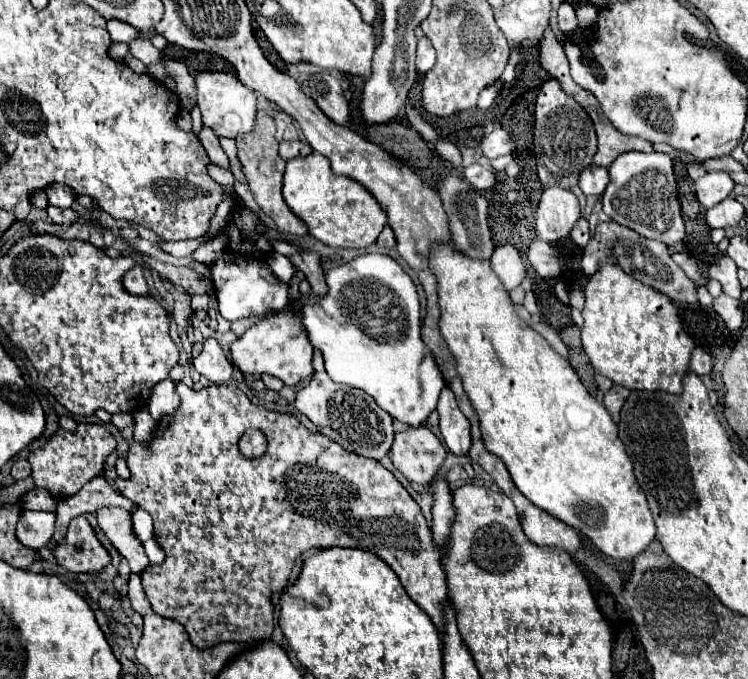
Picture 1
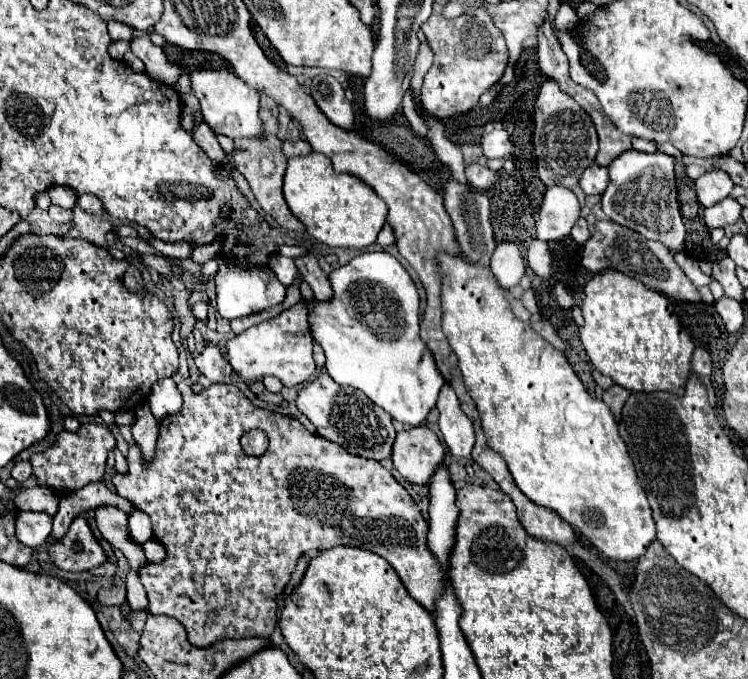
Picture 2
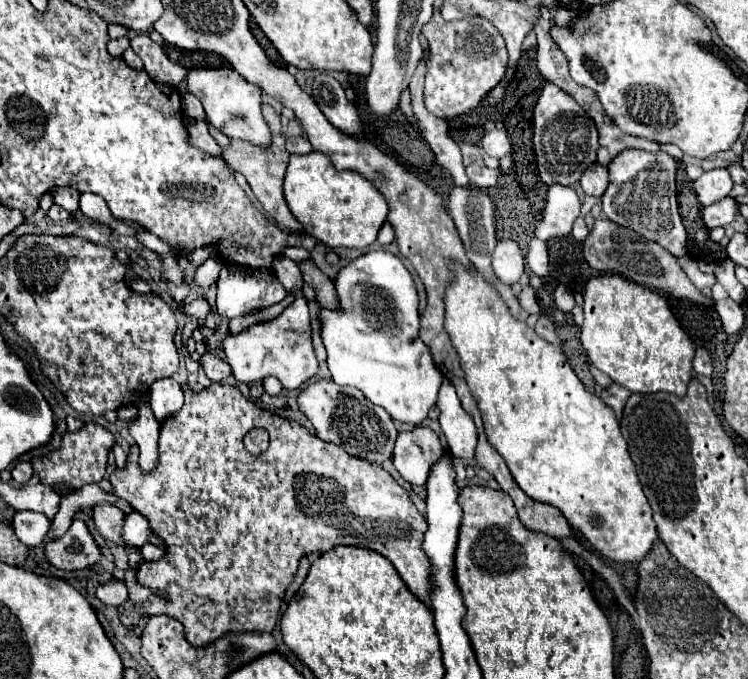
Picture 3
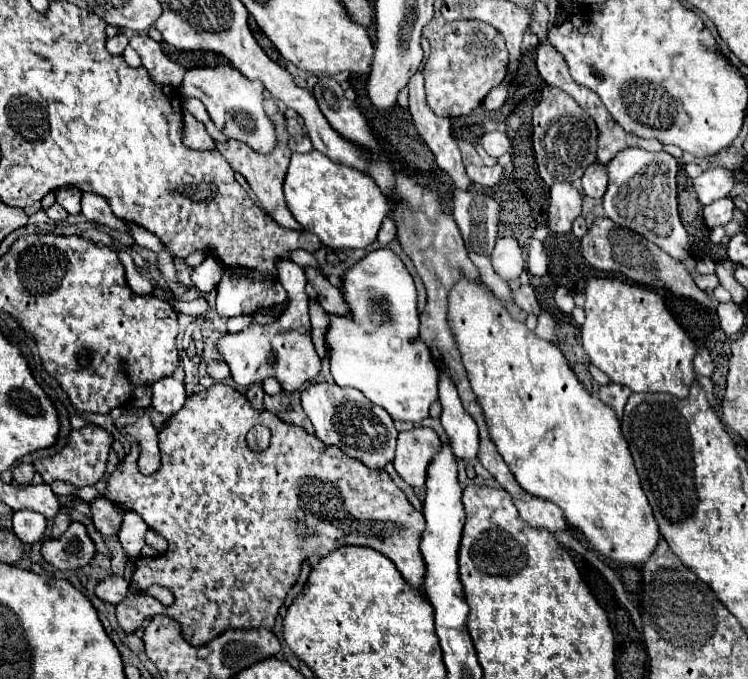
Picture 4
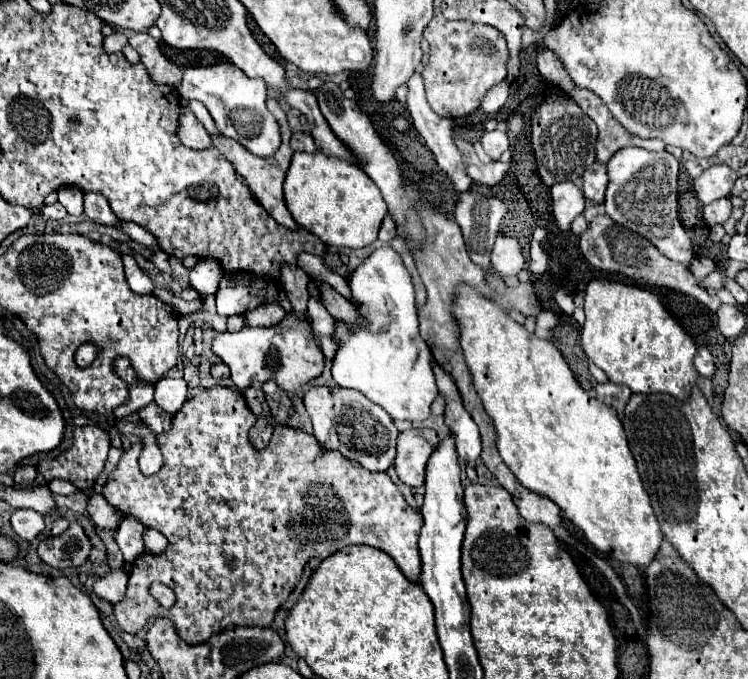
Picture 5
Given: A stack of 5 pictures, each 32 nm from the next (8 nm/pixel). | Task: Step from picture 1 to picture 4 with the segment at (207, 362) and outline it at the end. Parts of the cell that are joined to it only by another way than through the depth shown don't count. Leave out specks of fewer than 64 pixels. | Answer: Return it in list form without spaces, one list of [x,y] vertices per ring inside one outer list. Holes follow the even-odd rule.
[[[210,360],[208,366],[206,366],[206,372],[208,372],[210,378],[214,378],[214,380],[218,380],[218,382],[222,382],[222,380],[226,380],[226,378],[230,376],[228,364],[222,364],[222,362],[218,362],[218,360]]]

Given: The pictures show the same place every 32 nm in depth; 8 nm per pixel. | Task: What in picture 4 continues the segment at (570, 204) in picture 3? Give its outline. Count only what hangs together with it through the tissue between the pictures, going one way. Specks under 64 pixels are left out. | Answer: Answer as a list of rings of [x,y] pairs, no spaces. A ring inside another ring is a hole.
[[[554,184],[550,188],[546,224],[536,227],[533,237],[543,242],[550,234],[568,234],[572,222],[580,216],[580,208],[582,198],[574,186]]]

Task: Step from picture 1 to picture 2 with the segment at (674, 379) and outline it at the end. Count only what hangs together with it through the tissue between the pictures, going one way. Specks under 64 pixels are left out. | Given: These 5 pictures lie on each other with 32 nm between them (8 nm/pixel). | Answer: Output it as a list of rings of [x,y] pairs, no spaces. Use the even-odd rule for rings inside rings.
[[[614,268],[602,270],[592,276],[584,286],[584,304],[582,304],[584,326],[580,328],[582,346],[592,362],[592,366],[604,376],[612,378],[614,384],[620,384],[632,392],[672,392],[682,396],[684,384],[690,374],[690,360],[694,352],[692,338],[680,326],[680,320],[674,312],[674,306],[664,294],[648,290],[638,280],[628,278],[624,272],[620,274]]]

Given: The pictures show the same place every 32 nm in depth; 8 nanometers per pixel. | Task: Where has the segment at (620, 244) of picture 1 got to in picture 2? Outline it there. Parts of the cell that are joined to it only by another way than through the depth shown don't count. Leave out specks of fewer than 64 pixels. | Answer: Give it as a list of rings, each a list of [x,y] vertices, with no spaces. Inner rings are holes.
[[[610,220],[596,224],[594,234],[584,244],[582,266],[586,266],[588,272],[600,272],[602,268],[612,266],[612,268],[624,272],[626,276],[636,278],[644,286],[666,294],[668,298],[674,298],[674,300],[680,300],[680,302],[700,302],[700,294],[698,294],[696,286],[680,270],[680,266],[672,258],[672,252],[666,250],[664,244],[658,244],[654,240],[646,240],[638,232],[624,228],[624,226],[610,222]]]

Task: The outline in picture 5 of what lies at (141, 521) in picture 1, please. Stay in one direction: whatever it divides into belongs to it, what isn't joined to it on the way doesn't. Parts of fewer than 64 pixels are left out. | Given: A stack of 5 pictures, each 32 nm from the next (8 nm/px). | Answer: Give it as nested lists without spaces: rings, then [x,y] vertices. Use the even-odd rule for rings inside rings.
[[[124,518],[118,526],[118,532],[114,534],[126,562],[130,562],[130,564],[134,562],[136,556],[140,556],[144,552],[144,540],[142,540],[144,530],[146,530],[146,526],[142,522],[138,522],[134,518]]]

